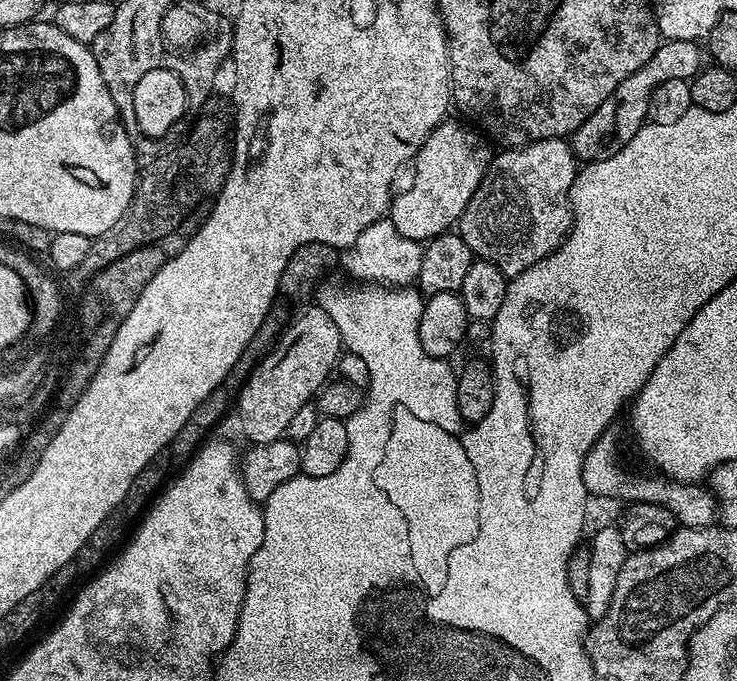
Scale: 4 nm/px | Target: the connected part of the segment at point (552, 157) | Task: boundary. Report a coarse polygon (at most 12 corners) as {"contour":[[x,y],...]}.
{"contour":[[564,138],[493,155],[458,221],[511,278],[568,237]]}

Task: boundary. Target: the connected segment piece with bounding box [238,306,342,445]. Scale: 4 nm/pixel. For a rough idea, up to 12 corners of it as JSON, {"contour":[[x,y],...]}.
{"contour":[[316,306],[297,315],[239,389],[253,445],[333,375],[338,326]]}

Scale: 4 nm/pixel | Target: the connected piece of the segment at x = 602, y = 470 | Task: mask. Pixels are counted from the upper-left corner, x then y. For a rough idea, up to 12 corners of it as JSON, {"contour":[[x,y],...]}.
{"contour":[[605,434],[586,454],[589,493],[668,507],[682,528],[711,528],[718,501],[663,474],[631,476]]}

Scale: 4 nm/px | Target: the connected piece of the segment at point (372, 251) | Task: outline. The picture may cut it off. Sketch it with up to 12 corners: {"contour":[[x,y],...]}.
{"contour":[[385,218],[366,226],[338,264],[353,281],[408,286],[422,244]]}

